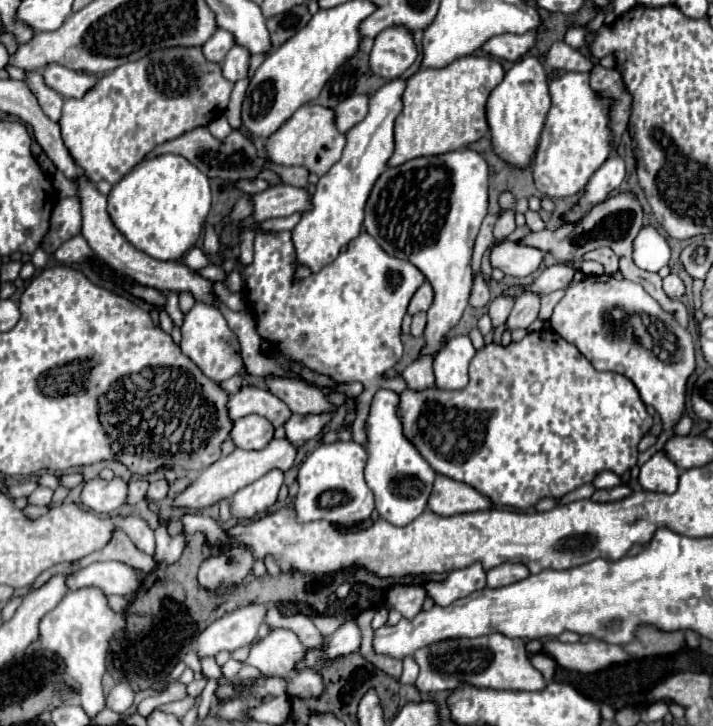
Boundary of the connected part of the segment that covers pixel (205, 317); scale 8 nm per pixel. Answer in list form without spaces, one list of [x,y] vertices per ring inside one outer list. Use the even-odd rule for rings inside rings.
[[[196,301],[196,305],[184,315],[182,323],[182,341],[180,349],[186,357],[190,357],[206,377],[214,381],[226,381],[232,375],[238,375],[242,369],[242,351],[238,337],[228,327],[224,315],[214,305],[202,305],[202,301]]]

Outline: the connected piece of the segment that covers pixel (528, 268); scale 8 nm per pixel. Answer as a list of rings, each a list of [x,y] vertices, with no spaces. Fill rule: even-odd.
[[[502,241],[492,247],[492,267],[498,267],[504,275],[528,277],[542,265],[544,253],[534,247],[526,247],[514,241]]]

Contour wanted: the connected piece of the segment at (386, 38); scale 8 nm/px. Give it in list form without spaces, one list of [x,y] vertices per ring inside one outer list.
[[[404,27],[384,29],[370,53],[370,71],[384,79],[400,77],[418,59],[414,37]]]

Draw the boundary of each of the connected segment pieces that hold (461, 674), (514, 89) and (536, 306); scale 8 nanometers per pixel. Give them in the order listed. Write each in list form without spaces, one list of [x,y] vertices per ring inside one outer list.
[[[500,633],[476,639],[440,641],[426,649],[420,649],[414,657],[420,665],[420,677],[416,679],[416,687],[420,691],[452,691],[460,683],[506,691],[542,691],[546,687],[542,673],[534,669],[528,659],[524,641],[508,639]]]
[[[524,55],[512,65],[512,69],[504,75],[502,83],[490,93],[488,99],[486,115],[496,153],[510,165],[526,167],[538,147],[548,109],[550,109],[550,93],[544,63],[536,55]]]
[[[522,293],[506,319],[506,331],[528,329],[530,323],[538,319],[538,311],[540,311],[540,297],[534,293]]]

